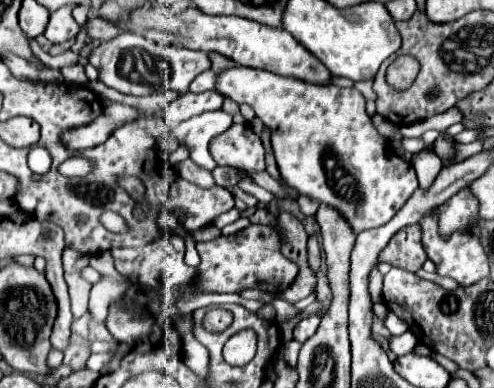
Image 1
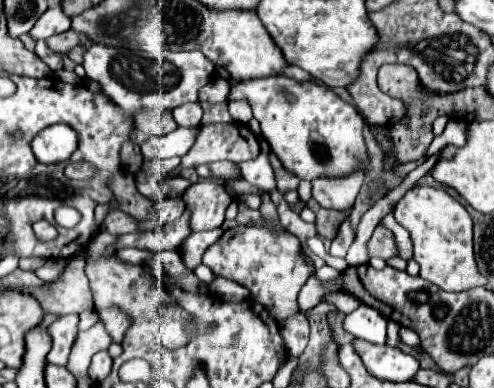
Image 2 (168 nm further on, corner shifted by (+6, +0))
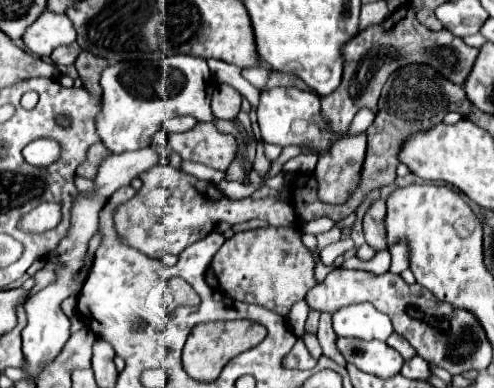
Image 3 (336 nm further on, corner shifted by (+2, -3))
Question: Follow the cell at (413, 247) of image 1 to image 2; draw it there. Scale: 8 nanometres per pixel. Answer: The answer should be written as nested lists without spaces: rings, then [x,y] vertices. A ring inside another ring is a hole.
[[[376,227],[370,241],[366,243],[368,255],[370,257],[382,257],[384,261],[398,257],[398,245],[394,239],[394,233],[388,231],[386,227]]]

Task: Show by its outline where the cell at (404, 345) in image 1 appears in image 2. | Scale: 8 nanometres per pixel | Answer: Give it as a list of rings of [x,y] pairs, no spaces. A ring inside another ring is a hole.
[[[360,305],[356,311],[348,313],[344,319],[344,329],[356,335],[358,339],[366,339],[368,343],[386,345],[386,317],[374,307]]]

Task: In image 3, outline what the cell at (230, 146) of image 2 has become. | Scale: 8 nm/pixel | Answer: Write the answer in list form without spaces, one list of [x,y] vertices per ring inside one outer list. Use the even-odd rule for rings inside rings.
[[[198,124],[184,134],[170,134],[170,146],[184,160],[226,170],[236,158],[238,144],[232,136],[220,134],[214,124]]]

